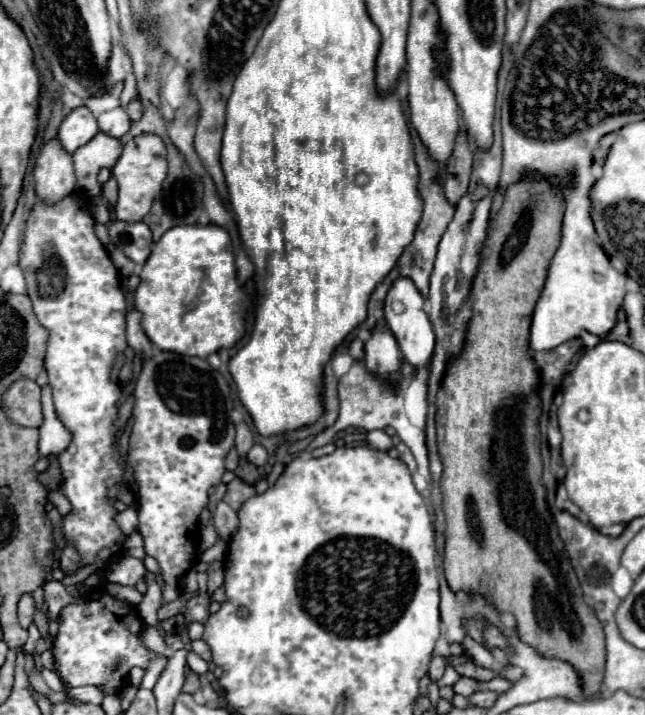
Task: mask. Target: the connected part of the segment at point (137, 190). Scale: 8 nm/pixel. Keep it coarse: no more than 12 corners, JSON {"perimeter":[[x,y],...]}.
{"perimeter":[[158,134],[134,136],[112,170],[116,218],[142,222],[168,176]]}

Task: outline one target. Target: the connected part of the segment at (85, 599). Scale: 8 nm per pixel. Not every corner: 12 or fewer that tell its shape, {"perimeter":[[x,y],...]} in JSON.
{"perimeter":[[92,592],[60,612],[68,686],[112,694],[154,656],[130,604]]}

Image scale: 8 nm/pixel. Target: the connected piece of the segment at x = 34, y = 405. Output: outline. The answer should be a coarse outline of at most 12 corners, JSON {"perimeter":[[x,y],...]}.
{"perimeter":[[14,382],[4,408],[20,426],[42,424],[40,386]]}

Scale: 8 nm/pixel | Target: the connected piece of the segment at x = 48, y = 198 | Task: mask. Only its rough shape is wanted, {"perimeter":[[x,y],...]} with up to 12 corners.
{"perimeter":[[58,138],[36,154],[38,198],[54,204],[74,192],[74,160]]}

